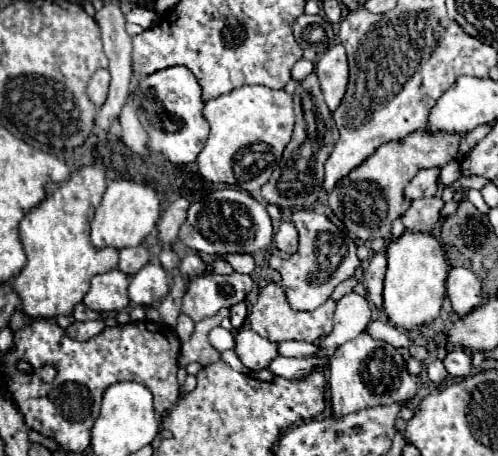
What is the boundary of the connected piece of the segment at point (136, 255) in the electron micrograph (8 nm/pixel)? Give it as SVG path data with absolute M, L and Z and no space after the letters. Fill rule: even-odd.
M138 245L138 247L128 247L120 251L120 261L118 261L118 269L122 273L126 273L128 277L136 275L136 271L140 271L146 263L148 263L150 255L146 251L146 247Z

